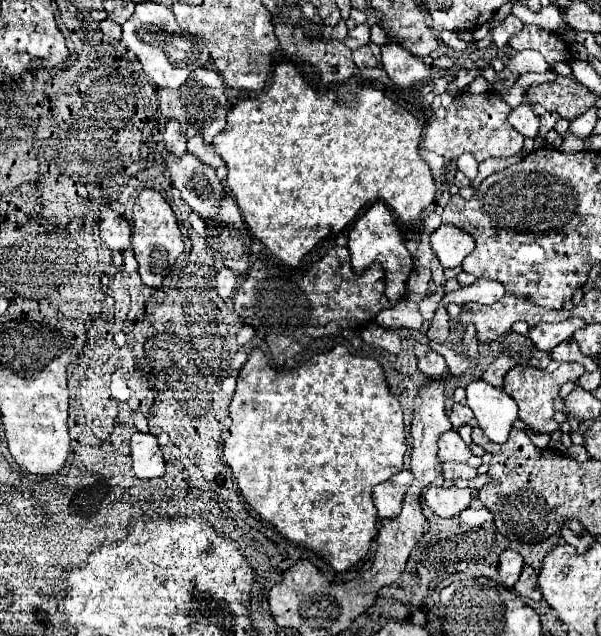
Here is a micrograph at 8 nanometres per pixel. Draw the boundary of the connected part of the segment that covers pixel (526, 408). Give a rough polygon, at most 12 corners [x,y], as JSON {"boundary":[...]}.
{"boundary":[[563,362],[551,374],[515,366],[503,390],[535,434],[559,428],[555,400],[577,382],[581,364]]}

